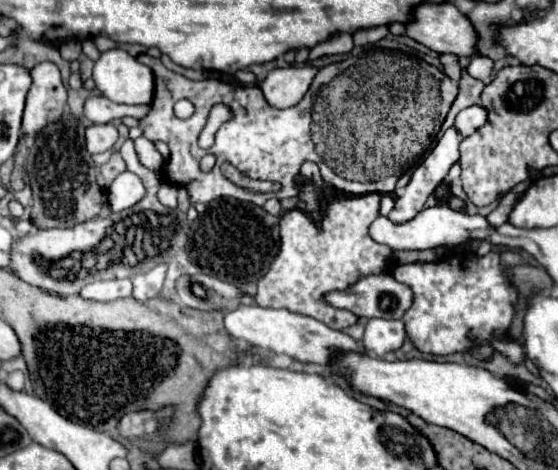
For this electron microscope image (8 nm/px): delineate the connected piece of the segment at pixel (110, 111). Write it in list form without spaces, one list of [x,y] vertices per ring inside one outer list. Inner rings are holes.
[[[91,96],[85,102],[85,116],[93,122],[93,124],[107,124],[113,122],[115,118],[125,118],[125,116],[133,116],[133,118],[141,118],[147,116],[149,106],[125,106],[125,104],[113,104],[109,98],[105,96]]]

